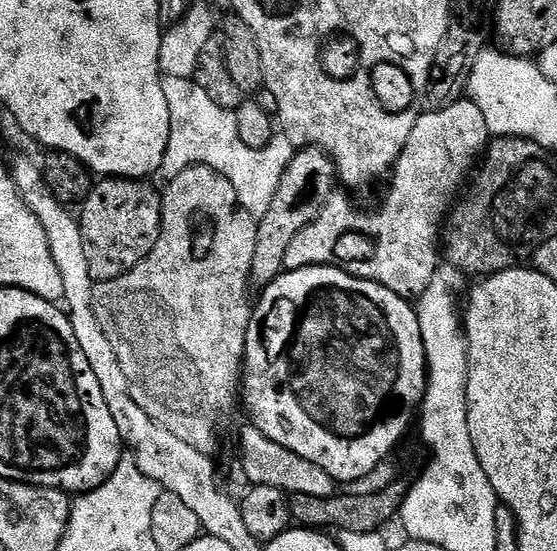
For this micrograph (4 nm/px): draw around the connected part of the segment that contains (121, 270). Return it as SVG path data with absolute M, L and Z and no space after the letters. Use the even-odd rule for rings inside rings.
M102 177L80 207L83 252L94 283L110 282L135 268L161 234L161 194L145 180Z

